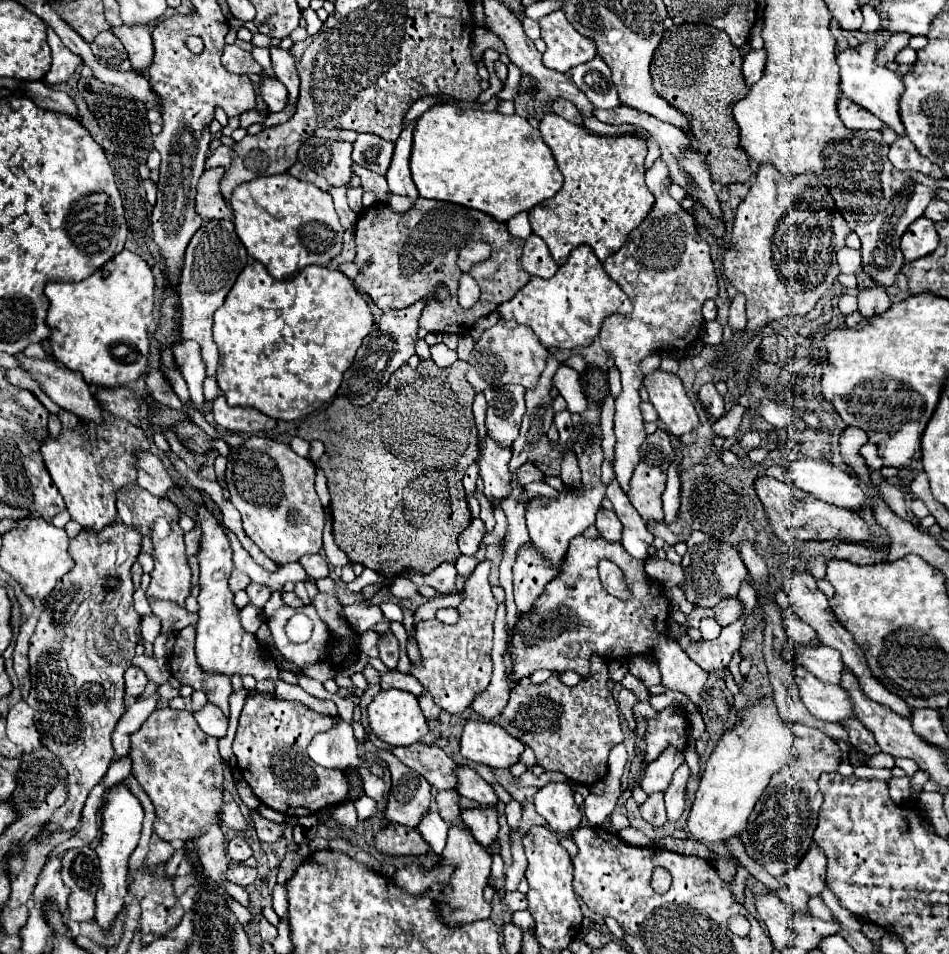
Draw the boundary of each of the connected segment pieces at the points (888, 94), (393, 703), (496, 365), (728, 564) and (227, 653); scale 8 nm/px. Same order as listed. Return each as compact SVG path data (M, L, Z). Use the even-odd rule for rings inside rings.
M865 42L857 50L843 50L839 54L837 64L841 68L841 90L849 100L881 118L891 130L895 130L897 136L905 136L905 128L899 116L899 100L905 86L899 74L875 64L875 52L877 52L875 42Z
M381 690L369 704L367 714L369 714L369 726L371 726L373 734L379 740L387 742L389 746L411 746L429 732L427 720L421 714L417 696L413 696L411 692L405 692L405 690Z
M499 320L491 330L485 330L475 342L475 348L469 356L469 372L467 382L473 386L475 392L485 392L493 386L505 386L505 384L521 384L525 388L533 388L537 384L537 378L541 370L545 368L547 348L541 346L541 342L535 338L533 330L527 326L517 324L515 320Z
M701 532L691 534L691 538L687 540L687 554L681 560L681 568L685 572L685 582L683 582L681 590L693 606L713 608L723 598L735 598L741 582L749 578L749 572L737 552L737 548L723 544L719 540L713 540Z
M195 506L195 526L201 528L201 538L199 538L199 566L201 566L201 580L199 580L199 622L197 622L197 662L205 672L221 672L227 676L239 674L251 674L255 680L267 680L271 678L277 686L275 696L281 700L293 700L301 702L307 708L325 714L325 716L337 716L337 706L327 700L319 700L311 694L307 694L301 686L287 684L279 680L279 670L273 662L271 652L259 644L255 634L249 634L243 630L241 620L239 620L239 608L233 602L233 592L229 590L229 576L233 570L233 550L229 546L229 540L225 536L223 526L219 520L205 508L205 506Z

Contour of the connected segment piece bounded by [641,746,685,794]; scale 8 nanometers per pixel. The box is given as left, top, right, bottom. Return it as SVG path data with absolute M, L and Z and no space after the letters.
M667 746L667 750L663 750L663 754L651 762L647 766L647 772L643 776L643 782L641 782L641 788L647 792L647 794L653 794L653 792L665 792L667 786L671 784L671 776L673 772L685 762L683 754L679 750L675 750L673 746Z

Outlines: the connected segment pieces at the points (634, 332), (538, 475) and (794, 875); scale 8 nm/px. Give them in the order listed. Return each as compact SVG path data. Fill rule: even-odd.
M657 158L651 168L647 168L647 188L655 196L653 210L643 220L639 230L633 230L629 236L627 244L623 246L625 254L615 252L603 262L605 272L633 302L631 314L609 316L599 334L603 350L613 354L615 366L621 372L623 390L615 400L615 476L623 492L629 492L631 488L631 476L639 462L639 448L647 436L639 412L639 388L643 380L639 362L645 356L653 352L665 352L667 348L687 350L687 346L699 340L705 324L701 306L719 292L709 244L697 234L693 216L669 196L669 184L671 176L667 164Z
M523 464L517 470L517 482L519 482L519 486L525 486L529 482L537 482L537 480L543 480L543 478L545 478L543 472L537 466L533 466L533 464Z
M811 844L801 864L795 866L791 872L787 872L783 876L783 882L789 888L805 890L807 896L821 896L825 888L825 868L827 868L825 854L817 844Z

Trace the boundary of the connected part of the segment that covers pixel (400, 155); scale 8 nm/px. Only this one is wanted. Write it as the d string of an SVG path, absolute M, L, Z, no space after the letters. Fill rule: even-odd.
M415 120L403 128L401 136L395 142L395 152L393 160L387 172L387 182L389 182L389 192L399 194L399 196L409 196L411 200L419 198L419 192L413 184L411 170L409 170L409 156L411 156L411 146L413 146L413 130L415 130Z

